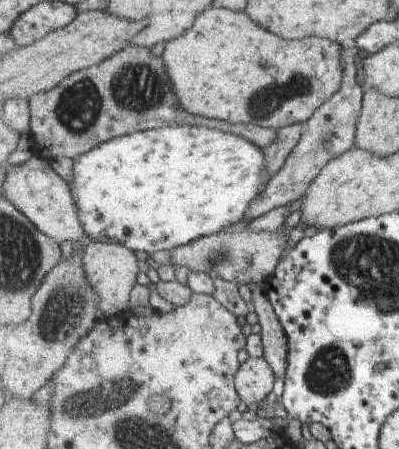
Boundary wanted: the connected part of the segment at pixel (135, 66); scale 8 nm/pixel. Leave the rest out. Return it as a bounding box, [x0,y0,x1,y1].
[28,44,277,160]

